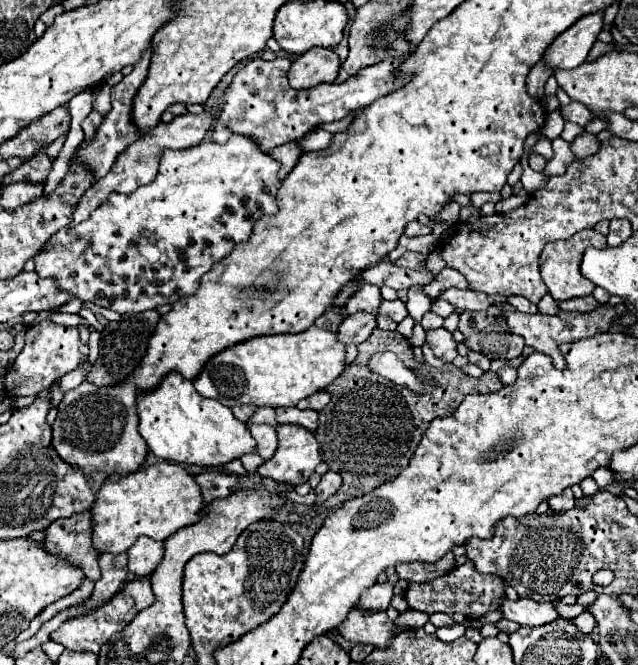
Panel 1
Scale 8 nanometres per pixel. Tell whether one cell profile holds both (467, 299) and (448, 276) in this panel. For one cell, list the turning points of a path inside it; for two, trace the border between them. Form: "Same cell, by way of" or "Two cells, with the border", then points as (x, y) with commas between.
Two cells, with the border (440, 297), (440, 294), (443, 293), (444, 290), (451, 289), (451, 287), (456, 287), (457, 289), (468, 288)

